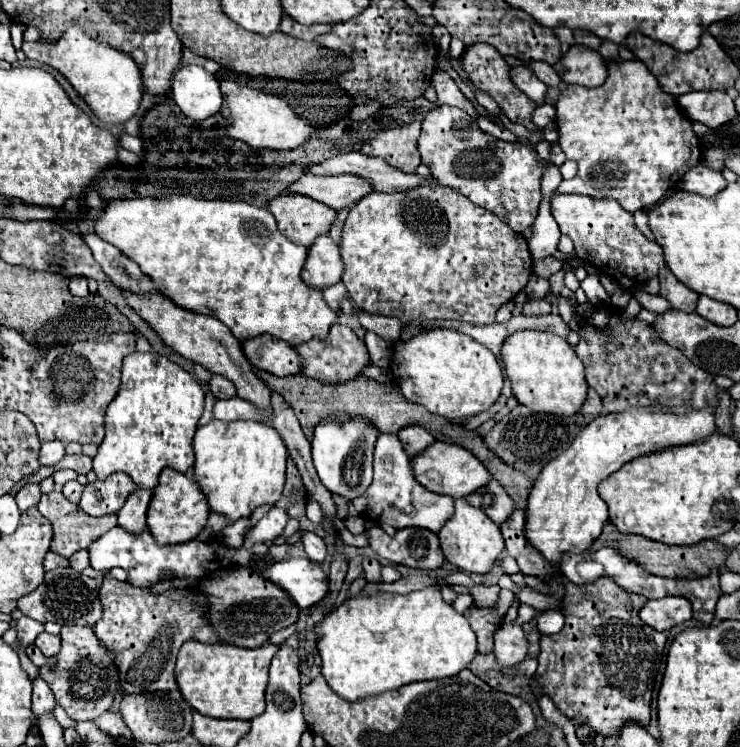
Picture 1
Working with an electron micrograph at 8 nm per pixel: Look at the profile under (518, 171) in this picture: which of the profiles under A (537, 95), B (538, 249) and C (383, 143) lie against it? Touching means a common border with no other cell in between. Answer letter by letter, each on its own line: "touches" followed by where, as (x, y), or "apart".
A: apart
B: touches (537, 213)
C: touches (416, 143)

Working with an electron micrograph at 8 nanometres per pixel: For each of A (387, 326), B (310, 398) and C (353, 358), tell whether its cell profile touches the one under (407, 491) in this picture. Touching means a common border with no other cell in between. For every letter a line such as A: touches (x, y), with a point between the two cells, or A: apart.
A: apart
B: touches (389, 432)
C: apart

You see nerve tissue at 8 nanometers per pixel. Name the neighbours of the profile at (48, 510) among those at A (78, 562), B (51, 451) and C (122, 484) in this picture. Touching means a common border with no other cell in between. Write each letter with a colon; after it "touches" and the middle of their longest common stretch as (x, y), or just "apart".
A: touches (76, 551)
B: apart
C: touches (92, 515)

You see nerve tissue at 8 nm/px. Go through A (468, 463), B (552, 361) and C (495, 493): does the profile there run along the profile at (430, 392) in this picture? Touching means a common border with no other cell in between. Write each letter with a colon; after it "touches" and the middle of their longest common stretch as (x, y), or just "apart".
A: apart
B: touches (501, 366)
C: apart

